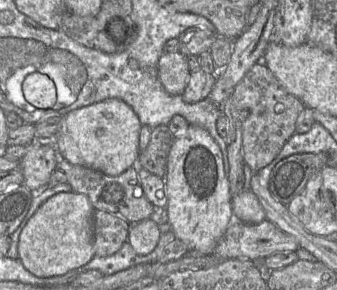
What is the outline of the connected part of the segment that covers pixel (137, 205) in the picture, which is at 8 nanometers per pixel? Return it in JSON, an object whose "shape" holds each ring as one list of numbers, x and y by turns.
{"shape":[[58,156,56,168,65,173,67,183,71,185,74,192,85,194,89,198,95,210,103,210,123,217,130,224,150,218,156,210,143,192,138,177,138,165,130,167,118,176,109,176,91,168,71,164,63,157]]}

